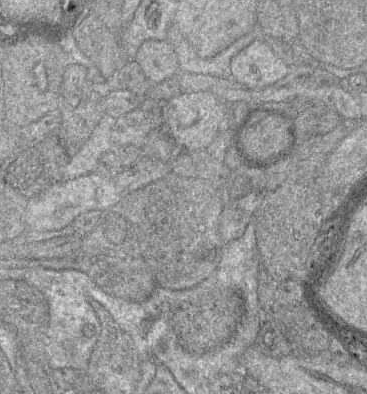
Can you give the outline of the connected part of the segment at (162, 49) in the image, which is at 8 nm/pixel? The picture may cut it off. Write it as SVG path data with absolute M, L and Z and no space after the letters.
M167 40L144 41L134 59L152 84L158 84L180 71L177 55Z

